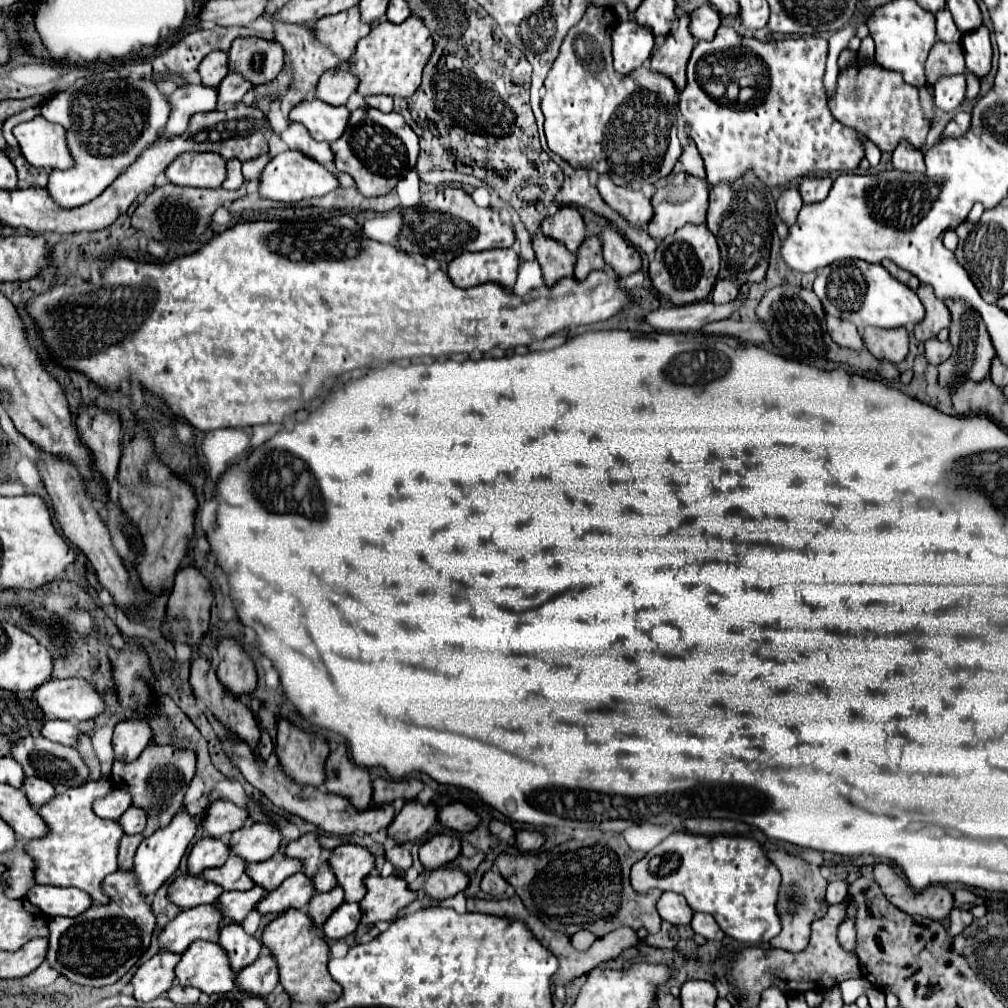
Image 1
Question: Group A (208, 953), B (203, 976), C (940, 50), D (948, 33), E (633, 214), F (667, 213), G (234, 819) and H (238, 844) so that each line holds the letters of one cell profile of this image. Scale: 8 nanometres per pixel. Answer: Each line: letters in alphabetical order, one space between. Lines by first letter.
A B
C
D
E
F
G
H

